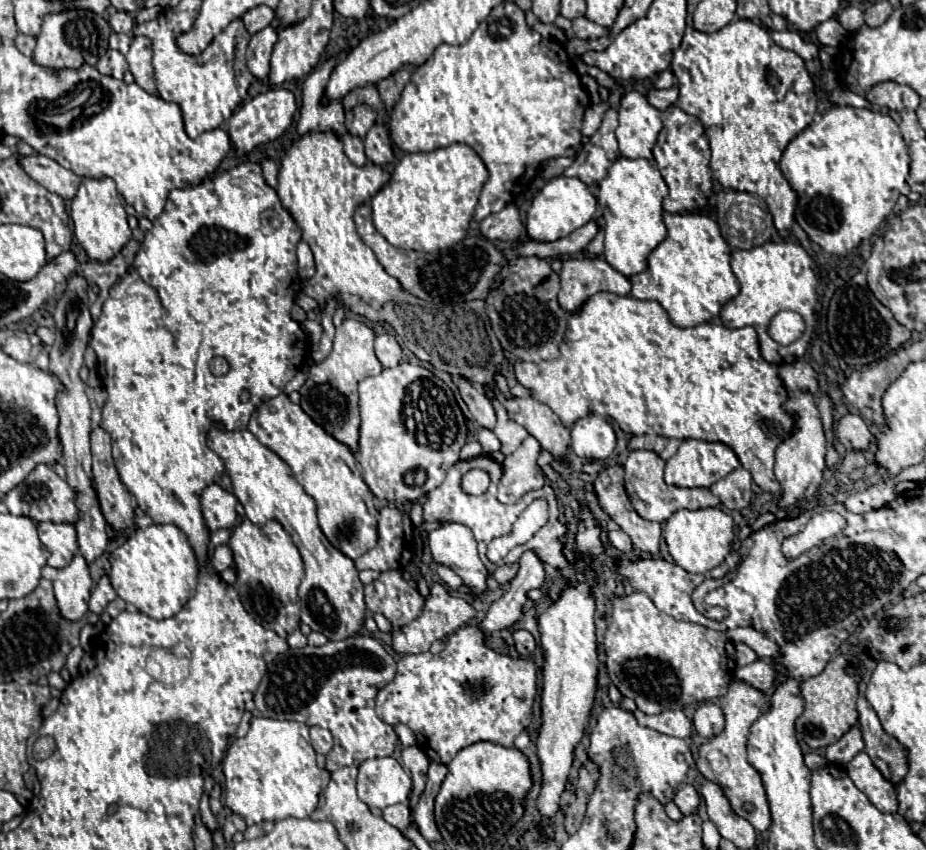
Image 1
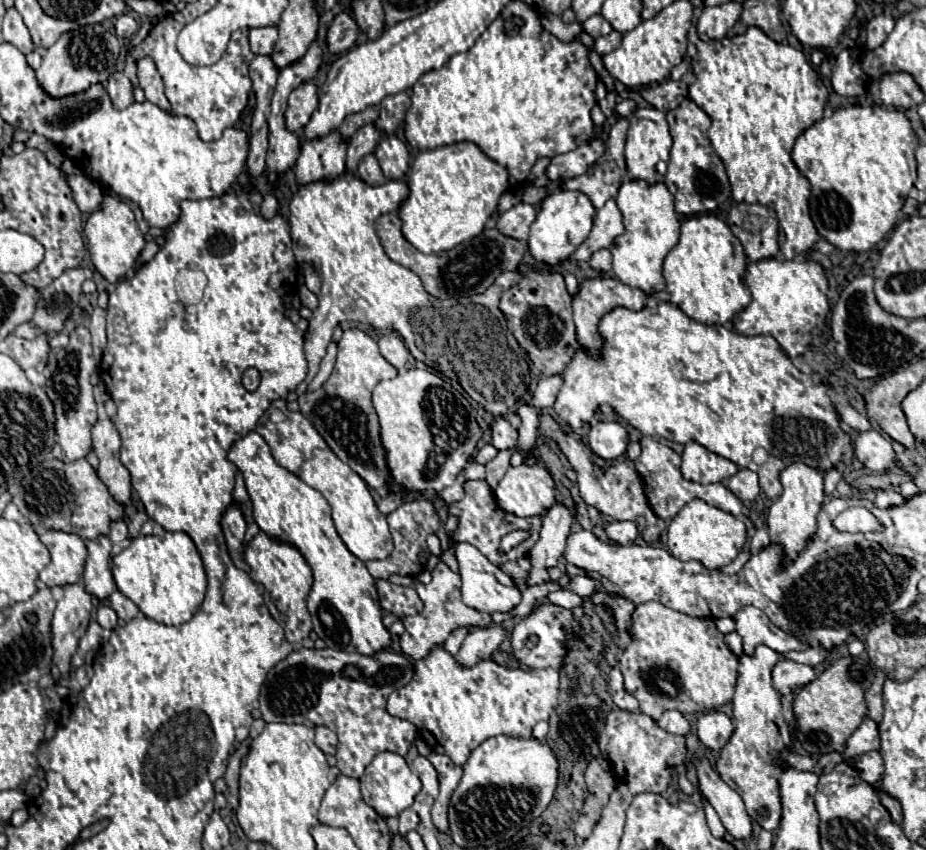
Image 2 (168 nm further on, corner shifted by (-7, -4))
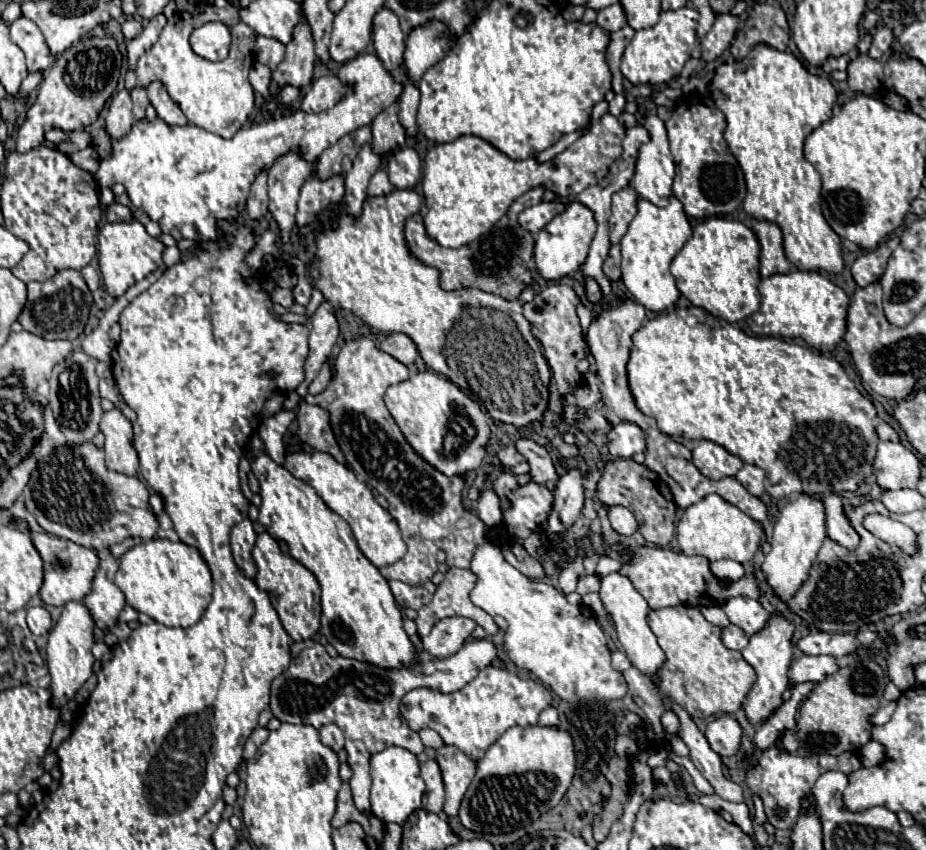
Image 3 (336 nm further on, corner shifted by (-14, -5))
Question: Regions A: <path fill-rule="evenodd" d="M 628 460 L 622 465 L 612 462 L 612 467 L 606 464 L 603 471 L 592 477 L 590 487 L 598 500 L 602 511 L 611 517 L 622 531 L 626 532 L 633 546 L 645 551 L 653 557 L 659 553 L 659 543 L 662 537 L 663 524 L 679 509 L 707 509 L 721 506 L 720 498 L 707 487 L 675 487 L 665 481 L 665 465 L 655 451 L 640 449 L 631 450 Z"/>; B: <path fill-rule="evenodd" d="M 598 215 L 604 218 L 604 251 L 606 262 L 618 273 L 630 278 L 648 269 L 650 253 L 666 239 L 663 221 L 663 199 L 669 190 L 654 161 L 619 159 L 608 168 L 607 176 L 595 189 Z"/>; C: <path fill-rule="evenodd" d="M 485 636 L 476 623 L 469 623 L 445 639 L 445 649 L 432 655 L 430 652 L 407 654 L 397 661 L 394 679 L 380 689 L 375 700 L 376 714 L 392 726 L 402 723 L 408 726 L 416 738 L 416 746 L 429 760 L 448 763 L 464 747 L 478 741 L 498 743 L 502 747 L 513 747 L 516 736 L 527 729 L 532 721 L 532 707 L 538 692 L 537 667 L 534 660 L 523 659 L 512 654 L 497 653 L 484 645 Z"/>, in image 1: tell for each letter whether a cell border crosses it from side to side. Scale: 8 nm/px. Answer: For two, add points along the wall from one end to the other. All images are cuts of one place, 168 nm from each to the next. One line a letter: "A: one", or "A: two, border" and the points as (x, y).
A: two, border (623, 467), (623, 486), (633, 508), (644, 518), (654, 520), (661, 525)
B: one
C: one

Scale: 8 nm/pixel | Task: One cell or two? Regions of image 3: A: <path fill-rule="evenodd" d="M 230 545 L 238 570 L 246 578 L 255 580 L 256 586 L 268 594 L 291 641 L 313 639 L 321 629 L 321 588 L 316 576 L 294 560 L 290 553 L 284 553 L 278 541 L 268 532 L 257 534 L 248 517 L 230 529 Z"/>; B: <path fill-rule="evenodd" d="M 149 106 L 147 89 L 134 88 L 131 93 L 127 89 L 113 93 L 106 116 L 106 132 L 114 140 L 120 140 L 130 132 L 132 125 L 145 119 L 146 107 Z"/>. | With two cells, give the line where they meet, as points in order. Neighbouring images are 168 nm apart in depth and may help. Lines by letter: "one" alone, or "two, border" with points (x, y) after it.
A: two, border (257, 534), (251, 549), (251, 556), (256, 566), (255, 579)
B: two, border (131, 93), (131, 113), (135, 121)

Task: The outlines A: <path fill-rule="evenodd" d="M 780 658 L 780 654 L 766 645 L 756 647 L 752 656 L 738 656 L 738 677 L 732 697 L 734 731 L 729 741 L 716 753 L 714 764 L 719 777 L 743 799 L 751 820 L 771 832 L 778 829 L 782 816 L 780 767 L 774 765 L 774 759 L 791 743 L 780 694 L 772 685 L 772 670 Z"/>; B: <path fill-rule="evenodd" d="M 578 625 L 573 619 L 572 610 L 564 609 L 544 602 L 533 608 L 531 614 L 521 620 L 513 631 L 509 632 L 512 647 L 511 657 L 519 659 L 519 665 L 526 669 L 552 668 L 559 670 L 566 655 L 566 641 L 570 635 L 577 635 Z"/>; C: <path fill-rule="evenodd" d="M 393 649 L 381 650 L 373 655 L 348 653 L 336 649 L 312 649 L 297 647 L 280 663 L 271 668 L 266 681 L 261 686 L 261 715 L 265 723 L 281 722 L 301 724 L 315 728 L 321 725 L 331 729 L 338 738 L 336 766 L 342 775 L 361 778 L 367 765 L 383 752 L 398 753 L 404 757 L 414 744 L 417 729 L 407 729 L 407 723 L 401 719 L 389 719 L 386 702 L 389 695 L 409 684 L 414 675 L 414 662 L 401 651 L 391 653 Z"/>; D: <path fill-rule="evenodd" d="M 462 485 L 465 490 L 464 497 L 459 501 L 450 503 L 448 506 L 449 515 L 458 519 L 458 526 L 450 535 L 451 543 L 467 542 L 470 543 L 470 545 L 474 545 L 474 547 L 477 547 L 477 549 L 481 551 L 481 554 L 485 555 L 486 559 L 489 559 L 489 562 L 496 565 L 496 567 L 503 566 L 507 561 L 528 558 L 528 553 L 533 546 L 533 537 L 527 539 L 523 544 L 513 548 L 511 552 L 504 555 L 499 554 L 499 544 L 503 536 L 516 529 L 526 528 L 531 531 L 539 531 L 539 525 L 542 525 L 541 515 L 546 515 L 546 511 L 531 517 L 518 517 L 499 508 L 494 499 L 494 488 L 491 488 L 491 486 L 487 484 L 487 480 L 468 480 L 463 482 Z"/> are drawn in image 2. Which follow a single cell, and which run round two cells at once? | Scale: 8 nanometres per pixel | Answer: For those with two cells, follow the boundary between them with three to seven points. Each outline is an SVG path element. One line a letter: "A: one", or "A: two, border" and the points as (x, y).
A: one
B: one
C: one
D: one

